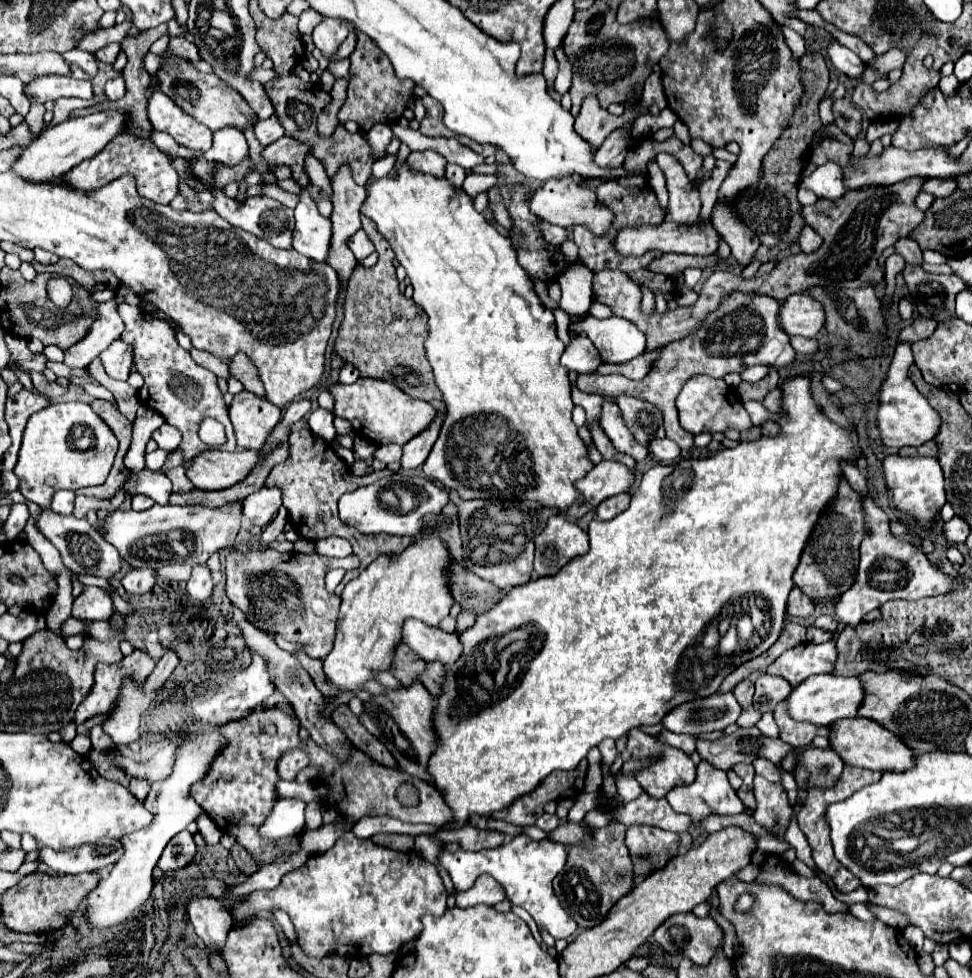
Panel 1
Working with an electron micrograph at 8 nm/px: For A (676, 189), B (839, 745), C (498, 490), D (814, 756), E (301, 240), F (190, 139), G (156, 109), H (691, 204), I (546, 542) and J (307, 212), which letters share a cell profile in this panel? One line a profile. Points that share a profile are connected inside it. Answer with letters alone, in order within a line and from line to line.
A H
B
C
D
E J
F G
I

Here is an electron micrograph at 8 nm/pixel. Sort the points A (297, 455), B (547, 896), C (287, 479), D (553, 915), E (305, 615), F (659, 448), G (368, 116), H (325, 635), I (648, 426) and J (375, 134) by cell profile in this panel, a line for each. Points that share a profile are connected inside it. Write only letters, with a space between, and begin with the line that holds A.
A C
B D
E H
F
G
I
J

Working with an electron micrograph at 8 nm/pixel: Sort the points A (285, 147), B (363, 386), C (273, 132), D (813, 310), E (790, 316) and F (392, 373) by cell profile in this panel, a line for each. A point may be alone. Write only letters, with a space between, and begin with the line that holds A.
A
B
C
D E
F

